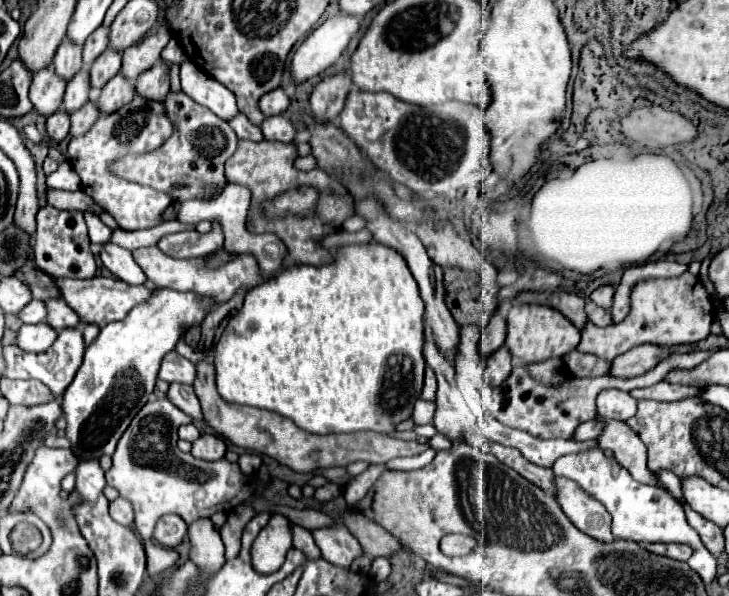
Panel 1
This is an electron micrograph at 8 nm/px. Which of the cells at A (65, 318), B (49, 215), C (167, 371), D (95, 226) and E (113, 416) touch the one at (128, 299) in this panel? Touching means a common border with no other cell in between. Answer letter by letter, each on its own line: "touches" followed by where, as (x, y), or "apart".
A: touches (72, 309)
B: touches (72, 277)
C: apart
D: apart
E: touches (131, 308)

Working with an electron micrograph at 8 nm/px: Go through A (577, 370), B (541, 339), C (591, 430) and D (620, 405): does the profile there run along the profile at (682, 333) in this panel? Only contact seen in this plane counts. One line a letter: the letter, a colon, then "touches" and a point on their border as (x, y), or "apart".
A: touches (593, 355)
B: touches (579, 340)
C: apart
D: apart

